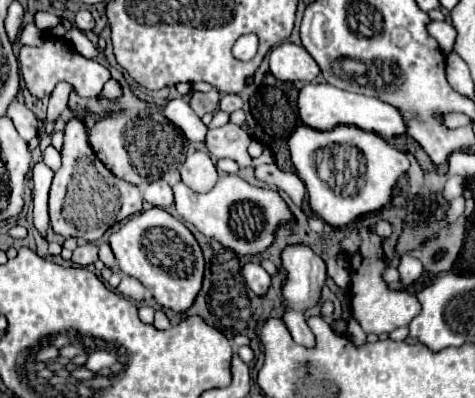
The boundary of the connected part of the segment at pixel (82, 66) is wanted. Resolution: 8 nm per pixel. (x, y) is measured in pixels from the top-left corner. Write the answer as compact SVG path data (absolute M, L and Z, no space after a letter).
M47 39L45 45L41 45L41 47L23 45L21 53L19 53L19 65L21 65L23 81L29 89L29 93L35 97L49 95L59 81L69 81L81 97L93 97L93 95L99 95L101 87L111 79L109 71L103 65L79 55L77 51L73 51L69 47L67 41L61 41L61 39Z

